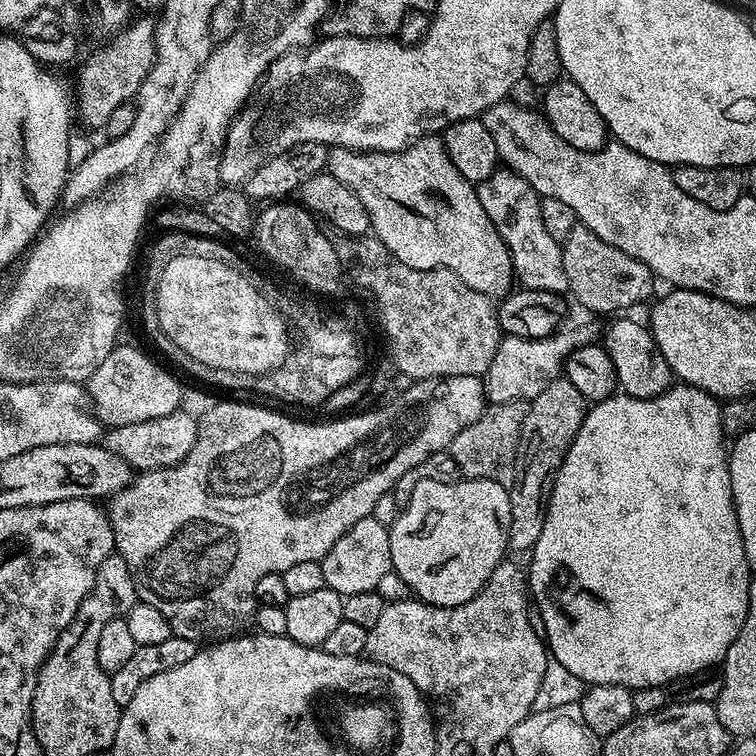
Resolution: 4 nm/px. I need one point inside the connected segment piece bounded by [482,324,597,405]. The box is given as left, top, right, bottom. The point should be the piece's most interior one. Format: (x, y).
(523, 367)

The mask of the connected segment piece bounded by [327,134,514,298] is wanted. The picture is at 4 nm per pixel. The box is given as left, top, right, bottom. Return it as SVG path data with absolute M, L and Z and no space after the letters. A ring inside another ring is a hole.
M439 135L426 136L401 152L358 152L350 148L332 148L327 171L362 198L362 206L366 206L366 214L372 223L371 231L376 232L375 239L384 244L398 262L406 262L406 266L414 266L414 270L445 268L458 274L466 286L493 298L503 298L513 291L514 273L508 247L502 242L494 222L490 222L486 210L482 210L473 181L458 174L458 166L450 162Z

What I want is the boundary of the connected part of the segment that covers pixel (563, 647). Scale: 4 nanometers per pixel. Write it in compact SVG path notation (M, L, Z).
M680 382L649 400L613 394L605 400L595 401L585 411L582 426L553 479L544 509L542 534L538 534L538 542L530 550L532 561L526 564L530 596L551 659L566 666L585 685L613 684L629 690L667 686L678 678L719 665L746 622L753 577L746 562L746 550L736 517L736 503L732 500L732 483L728 473L729 453L726 444L724 448L726 437L720 417L721 407L721 401L706 390Z

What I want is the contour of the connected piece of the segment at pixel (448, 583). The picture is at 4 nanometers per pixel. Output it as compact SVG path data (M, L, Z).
M461 478L461 480L453 484L447 484L446 482L418 482L410 494L408 503L399 509L396 520L388 529L392 571L398 574L398 578L402 578L402 582L406 582L409 593L415 599L422 600L425 604L433 604L434 606L442 606L443 608L462 606L466 602L470 602L470 598L474 598L474 594L478 594L482 590L482 586L486 586L490 574L494 574L496 567L505 559L504 552L507 553L509 551L508 531L510 530L511 517L512 498L509 489L498 482L469 480L467 478Z

